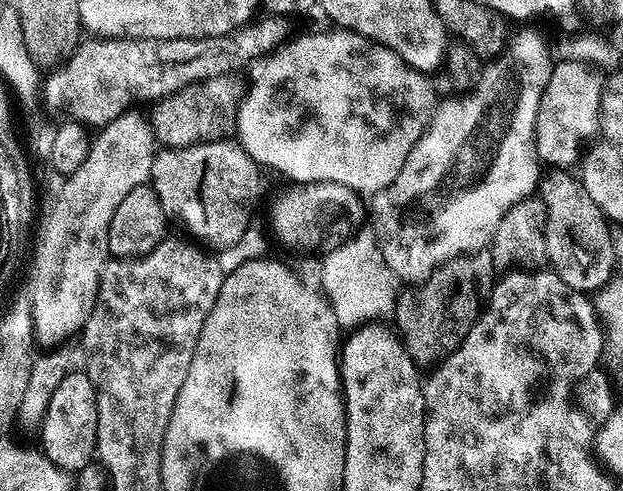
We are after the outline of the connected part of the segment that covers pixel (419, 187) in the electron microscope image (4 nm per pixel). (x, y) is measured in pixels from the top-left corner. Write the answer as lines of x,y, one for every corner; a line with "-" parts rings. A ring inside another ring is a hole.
521,27
517,34
510,41
504,42
503,48
488,63
480,66
475,80
468,89
460,95
447,96
433,110
433,118
429,120
429,126
423,131
419,143
411,147
411,155
407,155
407,163
403,163
403,171
383,187
383,191
372,194
371,200
367,205
367,217
373,226
371,232
377,241
379,251
382,252
383,261
389,268
398,282
409,281
405,283
422,283
428,280
430,276
441,265
447,261
454,261
456,257
464,257
468,254
478,253
480,249
486,248
492,242
495,235
495,227
499,227
499,219
515,207
524,197
532,197
538,192
539,182
543,176
543,166
537,160
537,148
535,147
535,119
539,111
539,99
543,99
543,87
547,87
547,79
551,79
551,71
555,64
550,53
550,42
544,41
533,29

